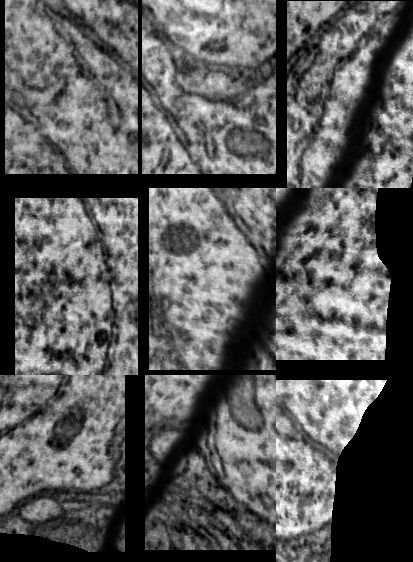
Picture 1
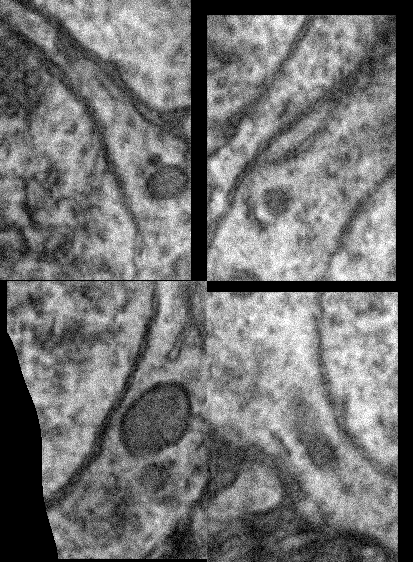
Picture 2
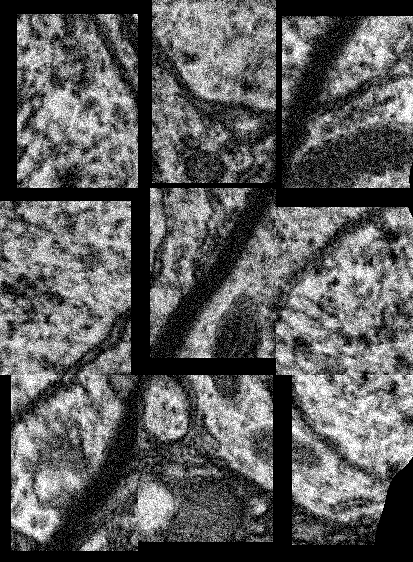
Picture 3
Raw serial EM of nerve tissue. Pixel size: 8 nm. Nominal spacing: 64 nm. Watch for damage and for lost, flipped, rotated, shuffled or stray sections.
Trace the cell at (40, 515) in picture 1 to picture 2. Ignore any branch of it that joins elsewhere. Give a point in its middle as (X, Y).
(368, 557)

